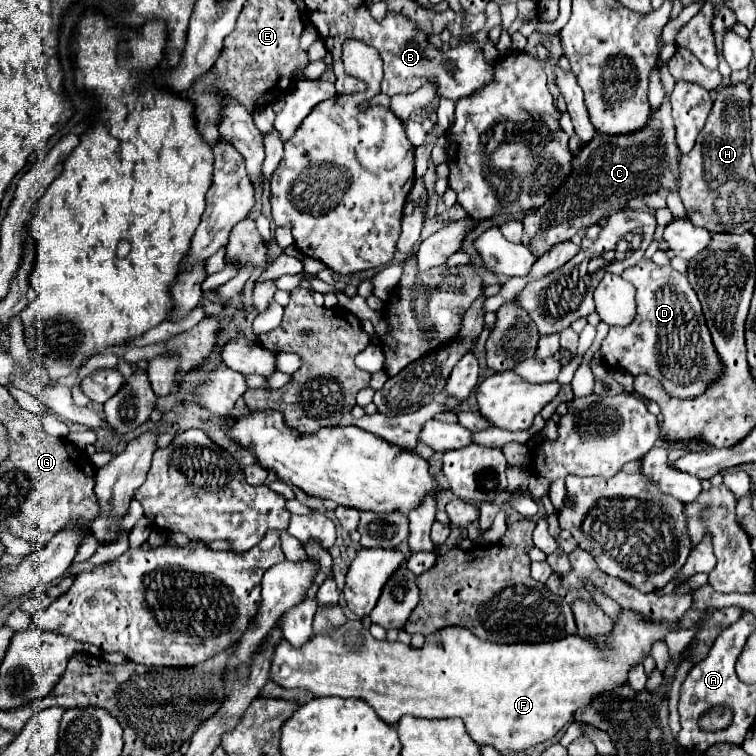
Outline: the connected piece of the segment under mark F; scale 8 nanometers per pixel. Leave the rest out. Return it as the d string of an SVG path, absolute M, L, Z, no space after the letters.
M622 610L618 614L618 618L614 620L614 628L610 634L606 636L598 636L598 638L582 638L578 634L572 634L572 636L566 636L566 638L560 638L560 640L550 640L550 642L532 642L530 643L512 643L512 644L500 644L496 642L484 642L480 638L476 638L472 632L468 632L466 628L460 628L460 626L448 626L432 636L426 638L424 646L422 648L412 648L412 646L406 646L402 642L386 642L386 640L376 640L370 636L368 630L364 630L362 622L354 622L350 620L344 628L338 628L336 634L328 634L328 636L312 636L312 640L308 640L308 644L304 644L304 648L292 648L288 646L286 640L282 640L282 644L276 646L276 652L274 652L274 660L272 660L272 668L270 668L270 680L276 682L278 686L284 686L284 688L306 688L310 690L316 698L322 698L322 696L340 696L340 698L360 698L364 702L368 702L374 712L388 724L396 724L402 716L410 714L414 718L462 718L462 722L466 724L466 730L468 734L472 736L472 740L478 744L478 746L494 746L498 752L504 752L504 750L514 750L514 752L520 752L520 750L526 750L526 748L532 748L540 742L546 742L550 740L552 736L556 736L568 722L570 718L574 716L574 712L578 708L584 708L588 704L594 702L594 698L598 696L606 696L610 694L614 688L622 686L628 682L628 672L642 664L644 658L650 654L650 648L654 642L658 640L664 640L666 634L674 632L674 630L680 630L680 622L668 622L668 620L650 620L646 616L640 616L640 612L636 610Z

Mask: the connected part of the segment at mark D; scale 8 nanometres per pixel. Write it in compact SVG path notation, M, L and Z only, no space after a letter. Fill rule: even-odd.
M644 258L640 260L640 264L628 268L622 274L622 278L628 280L636 288L638 314L630 326L610 328L602 344L602 356L604 356L606 366L614 368L614 364L618 364L624 370L628 370L632 376L648 374L656 378L670 396L676 396L676 398L692 398L704 392L704 388L720 376L720 358L716 356L716 350L712 348L712 338L710 338L706 320L702 316L700 300L696 292L692 290L688 276L676 272L672 266L656 266L652 260Z

